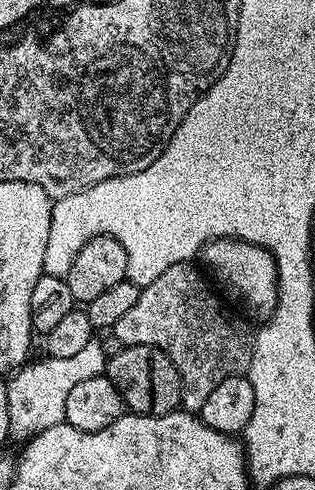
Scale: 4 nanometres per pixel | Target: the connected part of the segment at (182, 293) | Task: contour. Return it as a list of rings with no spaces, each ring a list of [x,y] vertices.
[[[191,262],[174,264],[140,288],[136,304],[116,322],[113,335],[123,346],[144,344],[160,348],[187,378],[200,376],[210,381],[246,373],[253,358],[256,333],[253,328],[251,332],[248,321],[238,311],[223,305],[224,297],[203,281],[195,266]]]

